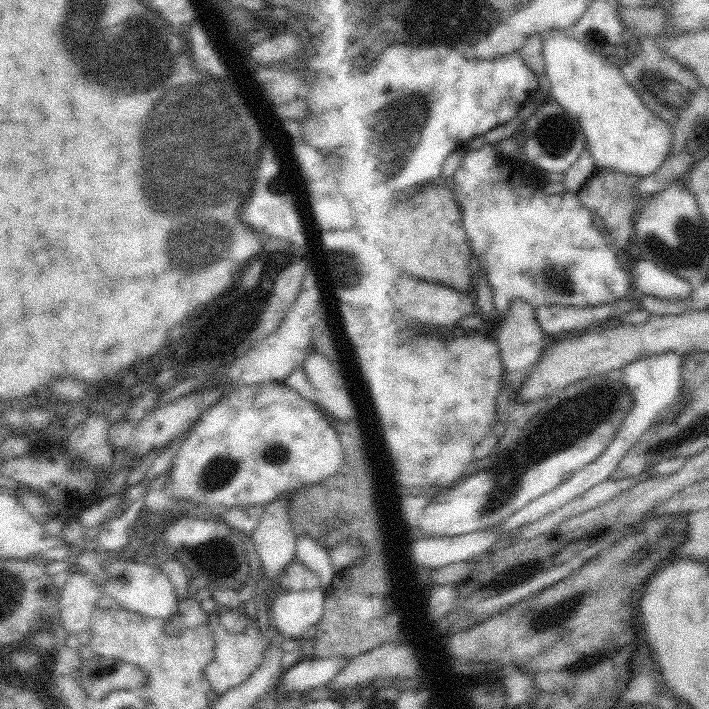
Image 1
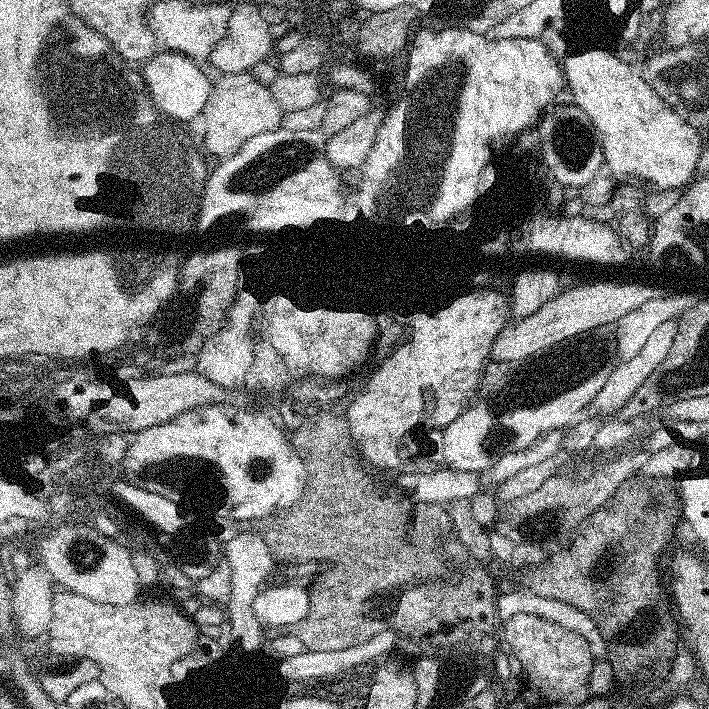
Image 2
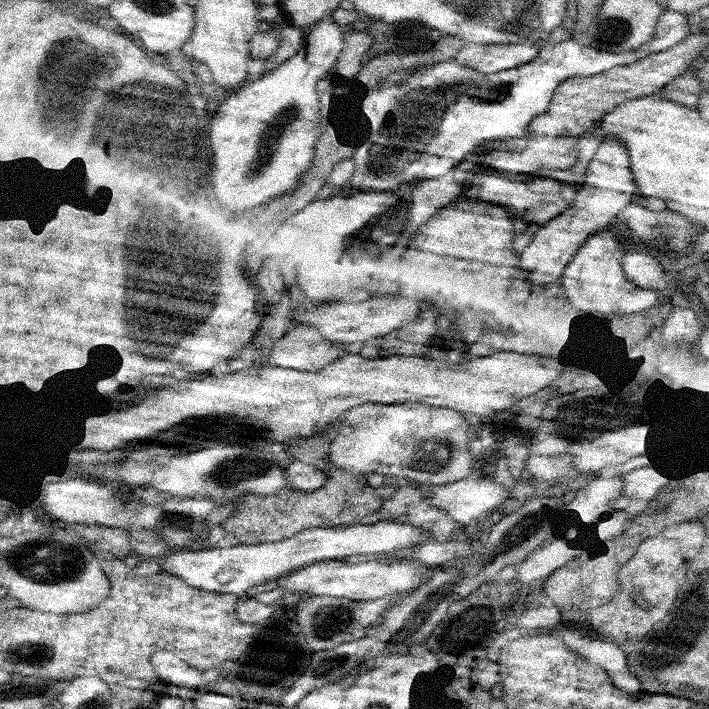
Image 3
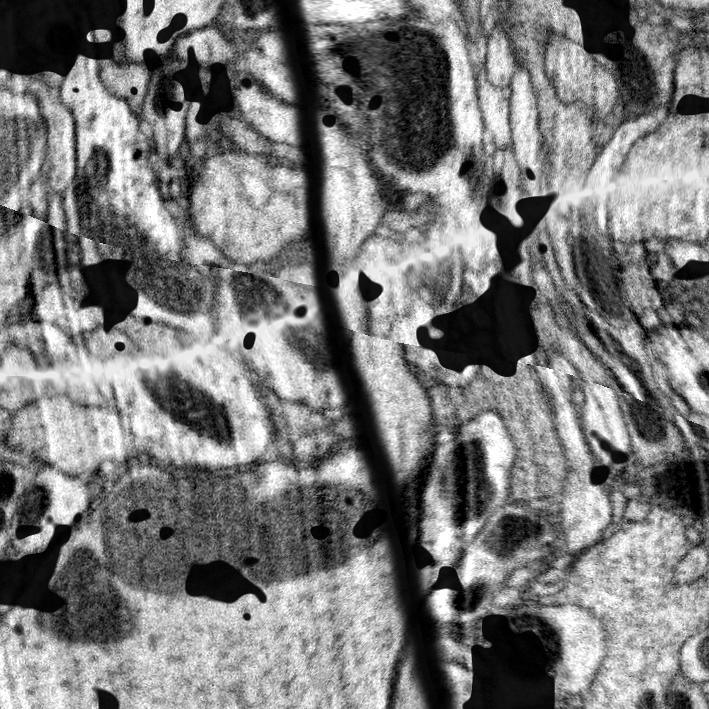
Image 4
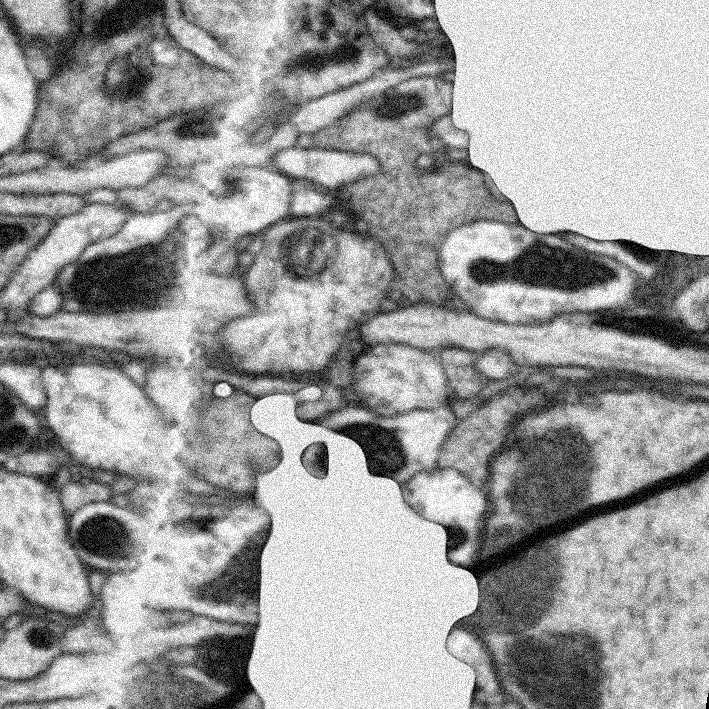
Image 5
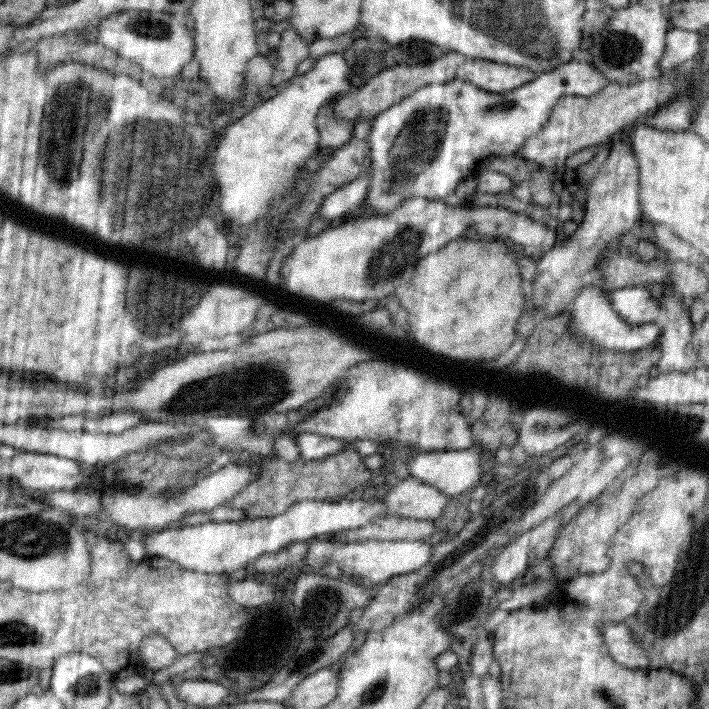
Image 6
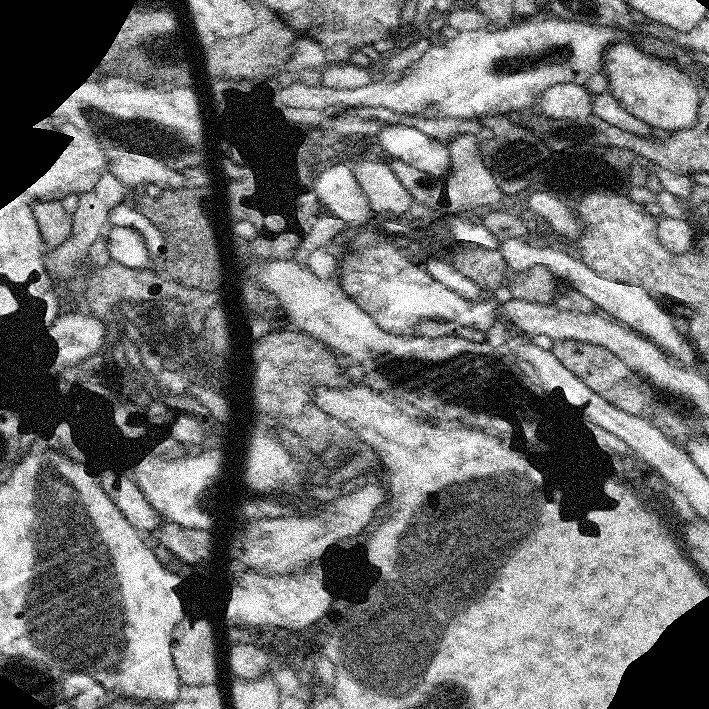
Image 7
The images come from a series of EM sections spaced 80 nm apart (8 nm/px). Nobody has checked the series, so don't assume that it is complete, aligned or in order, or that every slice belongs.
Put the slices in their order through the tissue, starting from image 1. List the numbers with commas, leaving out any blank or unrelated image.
1, 2, 5, 4, 3, 6, 7

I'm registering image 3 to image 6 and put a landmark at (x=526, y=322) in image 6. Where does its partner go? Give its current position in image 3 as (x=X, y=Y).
(x=528, y=280)

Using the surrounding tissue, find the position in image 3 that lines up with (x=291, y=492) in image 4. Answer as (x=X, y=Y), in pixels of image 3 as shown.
(x=210, y=253)

